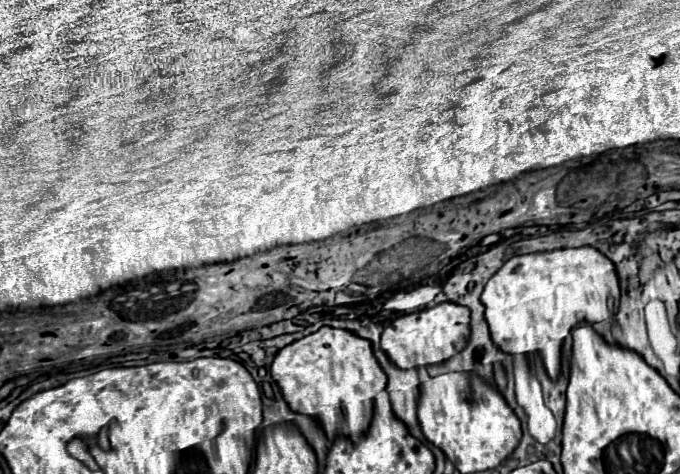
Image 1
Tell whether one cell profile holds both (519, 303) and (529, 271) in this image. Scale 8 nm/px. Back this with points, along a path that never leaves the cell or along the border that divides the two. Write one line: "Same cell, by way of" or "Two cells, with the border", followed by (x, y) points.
Same cell, by way of (534, 288)

